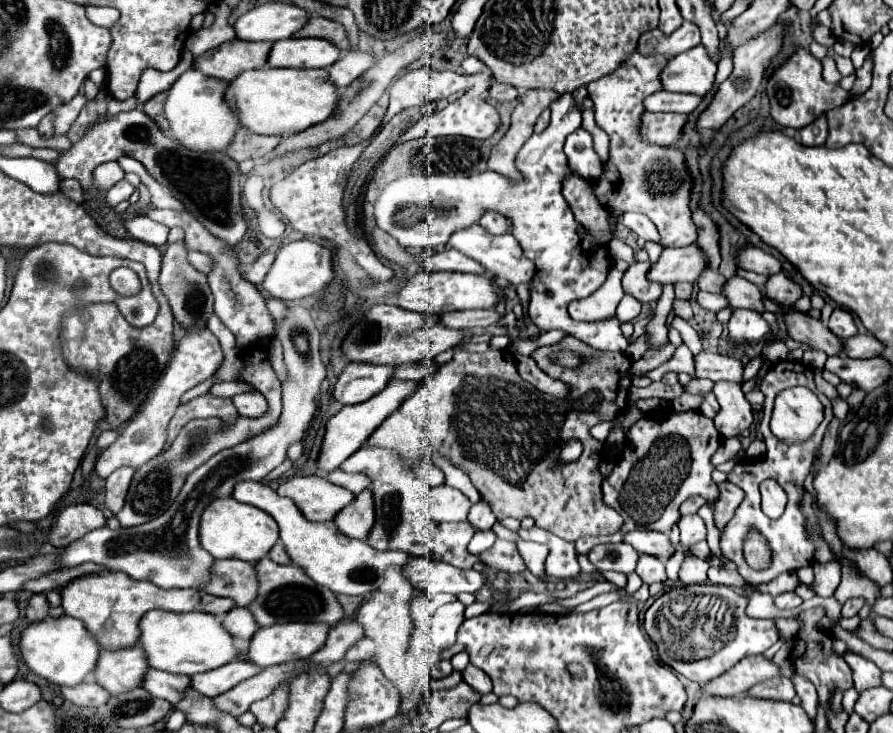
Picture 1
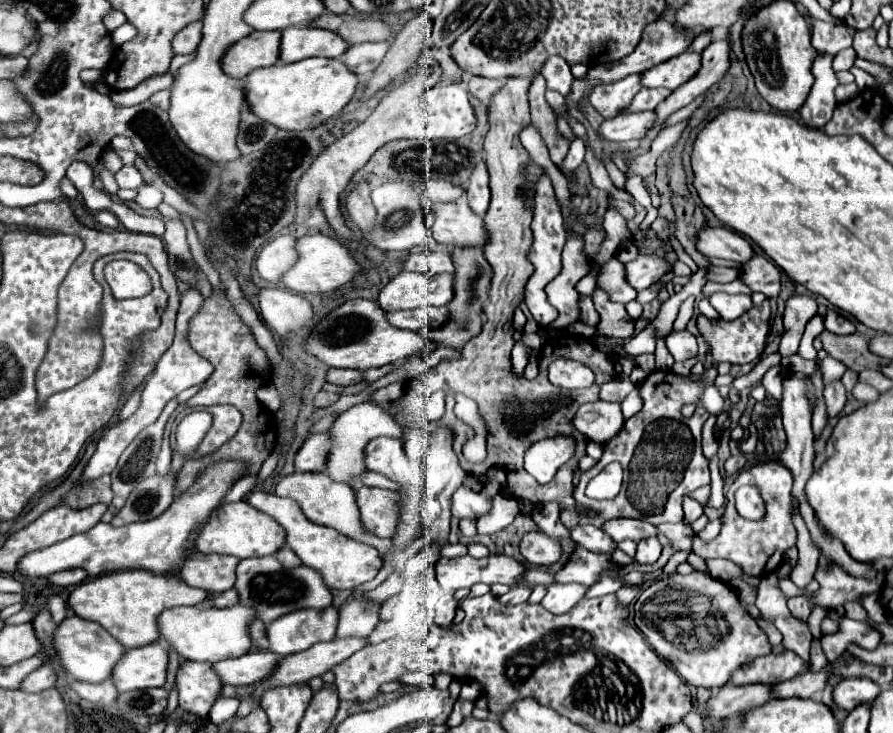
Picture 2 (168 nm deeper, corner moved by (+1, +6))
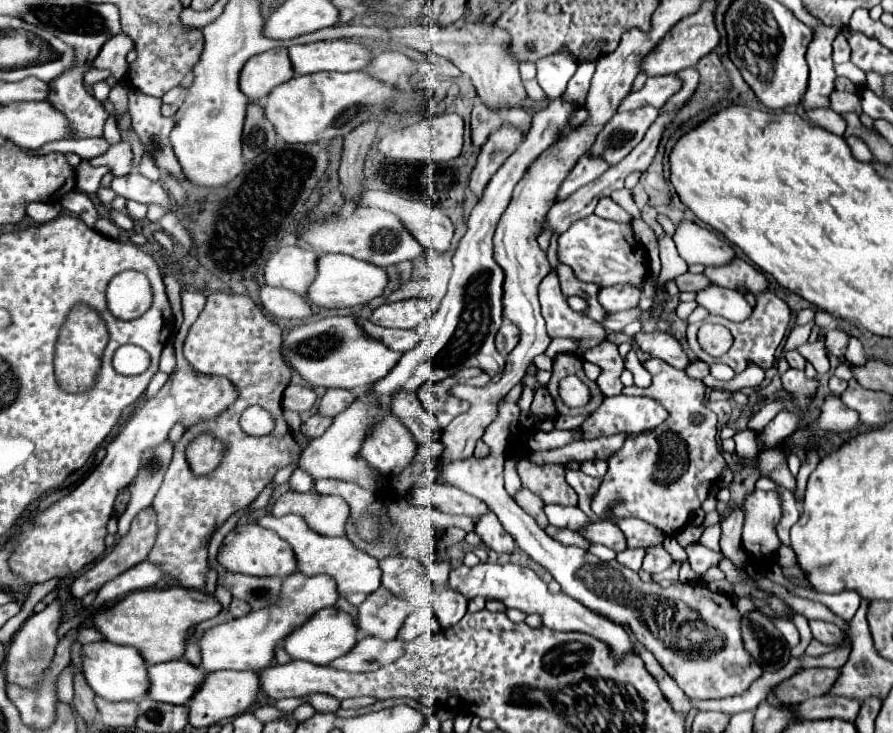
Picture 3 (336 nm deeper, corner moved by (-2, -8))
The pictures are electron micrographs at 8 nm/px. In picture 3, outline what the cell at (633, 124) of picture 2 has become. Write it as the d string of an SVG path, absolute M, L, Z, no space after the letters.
M584 155L584 159L580 159L576 163L576 167L570 171L570 175L566 177L566 181L562 183L560 191L558 191L558 201L564 201L568 195L572 195L576 189L580 189L582 185L598 179L610 165L596 157L596 155Z

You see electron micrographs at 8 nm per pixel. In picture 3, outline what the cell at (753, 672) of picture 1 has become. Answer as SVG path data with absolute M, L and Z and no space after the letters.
M802 669L800 673L772 687L772 691L776 691L776 697L782 703L802 703L810 697L822 697L838 675L838 669Z

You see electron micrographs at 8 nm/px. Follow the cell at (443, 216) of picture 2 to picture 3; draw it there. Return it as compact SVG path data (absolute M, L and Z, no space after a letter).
M364 191L358 199L358 205L360 207L380 207L380 209L396 213L400 217L400 221L404 223L404 227L430 251L444 253L450 247L450 241L454 235L454 223L450 221L450 217L444 211L426 205L424 201L410 201L410 199L404 199L394 193L386 193L386 191Z

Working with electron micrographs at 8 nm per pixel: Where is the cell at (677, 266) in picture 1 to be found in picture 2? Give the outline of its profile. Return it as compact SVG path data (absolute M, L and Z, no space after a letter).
M641 253L635 261L625 263L625 279L635 291L641 291L651 287L669 269L671 265L663 257L657 257L655 253Z

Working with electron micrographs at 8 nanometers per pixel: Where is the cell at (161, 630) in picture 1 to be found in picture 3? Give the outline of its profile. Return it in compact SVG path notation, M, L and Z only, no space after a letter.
M292 573L282 583L280 601L276 607L266 607L260 611L250 611L248 615L240 619L230 619L222 625L216 625L202 633L198 639L200 653L202 653L202 669L204 671L262 671L270 665L274 657L274 647L296 627L300 627L308 617L312 617L316 611L324 607L332 607L338 599L336 583L328 579L328 575L316 575L308 577L302 573Z

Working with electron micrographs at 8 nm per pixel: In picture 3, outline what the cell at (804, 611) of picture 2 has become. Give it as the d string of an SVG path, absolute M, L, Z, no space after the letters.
M808 621L808 623L810 623L814 639L818 639L820 643L838 645L842 641L842 631L836 625L826 623L826 621Z

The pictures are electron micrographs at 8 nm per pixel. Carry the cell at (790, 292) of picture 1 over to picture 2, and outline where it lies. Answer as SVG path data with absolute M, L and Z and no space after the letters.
M755 255L747 263L741 265L741 275L739 279L751 289L751 291L761 291L767 297L777 297L779 295L779 267L771 263L767 257Z

